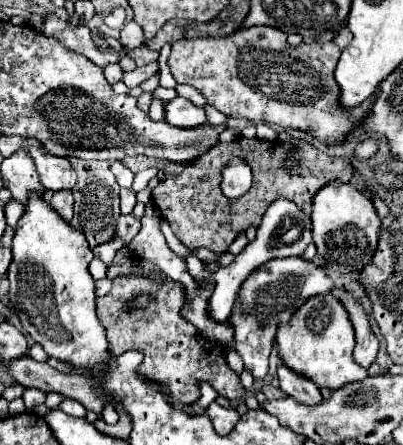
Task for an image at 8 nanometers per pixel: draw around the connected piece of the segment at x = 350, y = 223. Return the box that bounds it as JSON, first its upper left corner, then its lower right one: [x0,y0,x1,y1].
[311,181,381,275]

